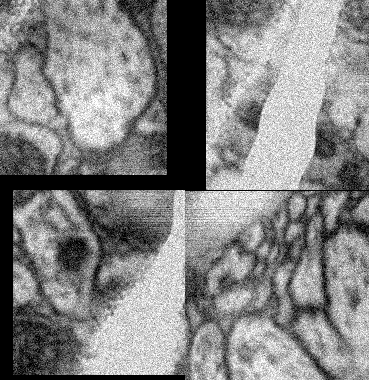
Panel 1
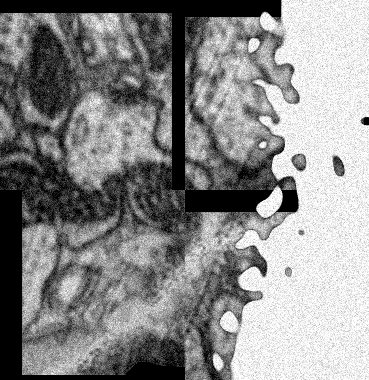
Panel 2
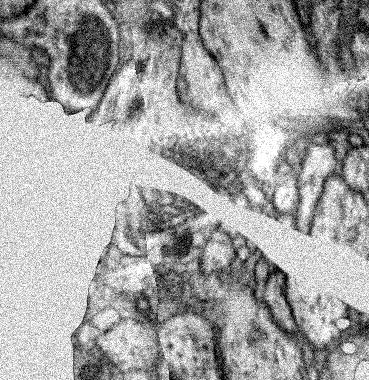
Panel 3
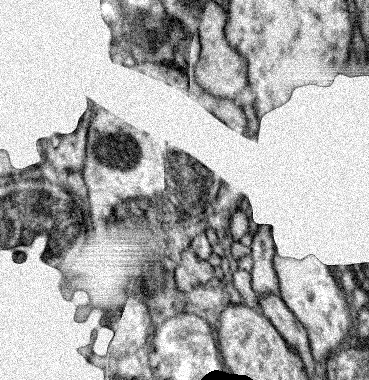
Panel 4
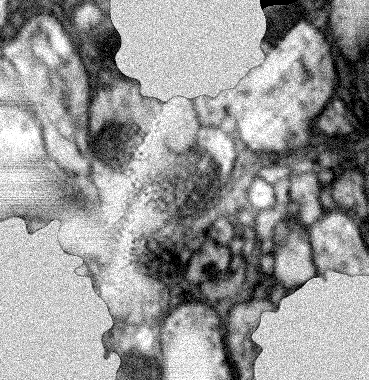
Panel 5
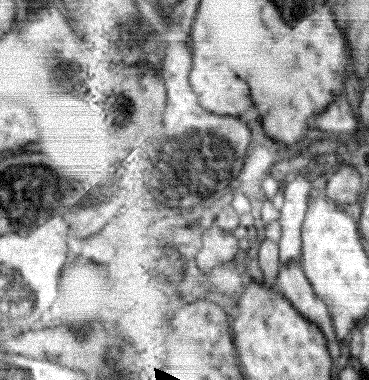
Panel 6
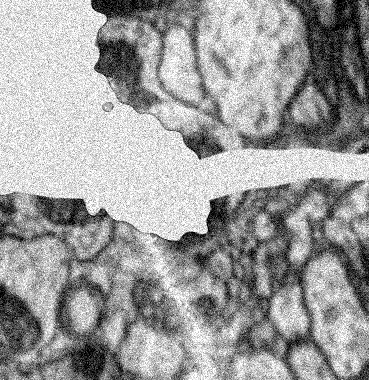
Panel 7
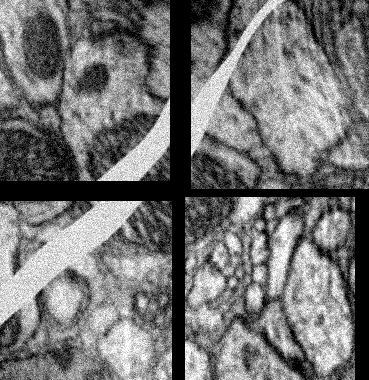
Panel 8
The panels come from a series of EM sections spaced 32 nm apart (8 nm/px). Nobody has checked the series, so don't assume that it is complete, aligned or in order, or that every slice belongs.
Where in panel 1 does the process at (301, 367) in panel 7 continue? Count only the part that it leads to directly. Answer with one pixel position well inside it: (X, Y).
(333, 357)

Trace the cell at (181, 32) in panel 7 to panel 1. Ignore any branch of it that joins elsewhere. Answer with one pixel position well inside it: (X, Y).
(33, 102)

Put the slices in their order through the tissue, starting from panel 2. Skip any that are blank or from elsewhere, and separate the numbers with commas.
2, 3, 8, 6, 4, 1, 5, 7

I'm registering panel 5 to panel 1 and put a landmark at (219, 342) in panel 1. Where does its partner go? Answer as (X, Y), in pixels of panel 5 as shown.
(214, 324)

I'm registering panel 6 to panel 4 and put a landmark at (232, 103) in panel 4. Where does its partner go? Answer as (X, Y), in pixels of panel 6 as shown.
(236, 122)

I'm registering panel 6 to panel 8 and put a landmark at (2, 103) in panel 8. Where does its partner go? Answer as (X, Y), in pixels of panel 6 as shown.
(23, 135)

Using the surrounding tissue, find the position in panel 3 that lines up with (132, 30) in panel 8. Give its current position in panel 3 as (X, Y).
(173, 19)

